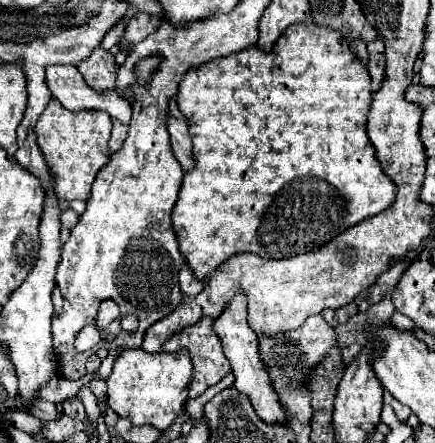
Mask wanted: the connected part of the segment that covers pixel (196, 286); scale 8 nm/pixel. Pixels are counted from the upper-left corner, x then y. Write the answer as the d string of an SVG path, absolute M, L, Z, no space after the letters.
M185 265L183 269L181 269L181 273L179 273L179 289L181 289L181 293L183 295L197 295L197 293L201 293L201 289L207 285L207 279L205 281L199 281L199 279L195 279L193 277L193 271L189 271L189 267Z

